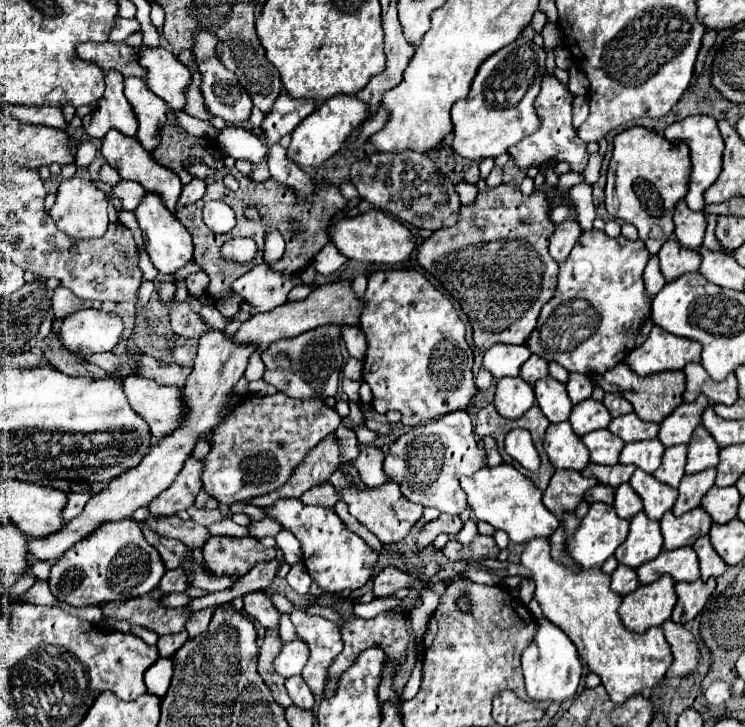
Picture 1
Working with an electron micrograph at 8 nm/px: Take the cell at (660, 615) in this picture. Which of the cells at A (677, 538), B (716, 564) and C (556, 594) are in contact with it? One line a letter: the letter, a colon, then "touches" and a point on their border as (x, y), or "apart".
A: apart
B: apart
C: touches (628, 627)

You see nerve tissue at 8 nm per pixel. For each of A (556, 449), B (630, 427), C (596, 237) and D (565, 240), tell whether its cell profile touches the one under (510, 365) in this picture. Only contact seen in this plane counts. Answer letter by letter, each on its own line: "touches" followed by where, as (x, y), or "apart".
A: apart
B: apart
C: touches (529, 349)
D: apart

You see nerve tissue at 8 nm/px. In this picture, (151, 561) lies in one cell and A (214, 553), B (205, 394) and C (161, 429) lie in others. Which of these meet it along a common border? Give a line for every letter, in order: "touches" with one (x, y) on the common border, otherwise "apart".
A: apart
B: touches (90, 533)
C: apart

